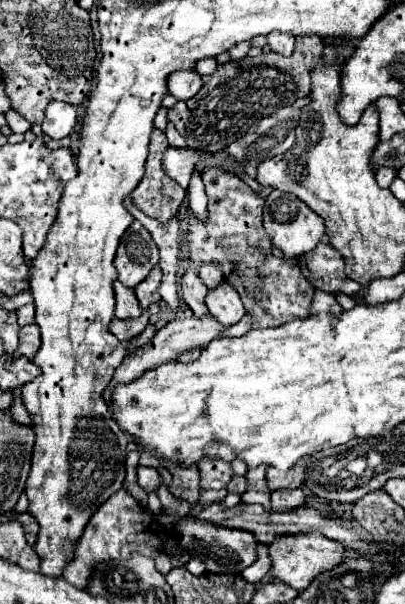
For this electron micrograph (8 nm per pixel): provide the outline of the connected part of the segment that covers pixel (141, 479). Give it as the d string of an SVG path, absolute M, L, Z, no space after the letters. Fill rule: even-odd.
M138 467L138 485L144 489L144 491L156 491L156 487L160 485L160 477L158 477L158 471L152 469L152 467Z

